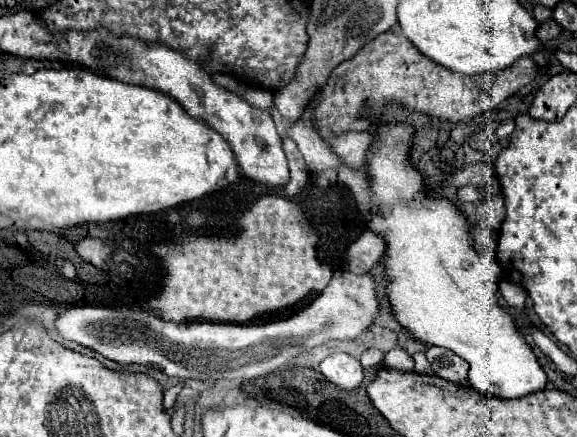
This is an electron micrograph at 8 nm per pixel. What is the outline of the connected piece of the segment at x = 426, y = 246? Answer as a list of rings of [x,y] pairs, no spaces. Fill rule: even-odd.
[[[389,124],[385,128],[379,128],[377,130],[377,142],[371,146],[371,158],[369,158],[369,168],[367,168],[367,174],[371,176],[373,180],[373,204],[379,204],[375,210],[373,210],[373,216],[371,216],[371,222],[369,226],[379,232],[385,242],[387,242],[387,260],[385,260],[385,274],[387,274],[387,290],[389,290],[389,300],[391,300],[391,306],[393,306],[393,314],[397,316],[397,320],[417,338],[417,340],[423,340],[427,342],[429,346],[443,346],[443,348],[449,348],[453,350],[457,356],[465,358],[469,362],[469,382],[473,388],[489,394],[489,396],[497,396],[497,398],[521,398],[525,394],[531,394],[531,392],[539,392],[545,388],[547,384],[547,374],[543,372],[541,364],[537,362],[535,354],[531,352],[529,344],[519,336],[517,328],[515,328],[515,322],[513,318],[499,308],[497,304],[497,274],[501,272],[499,264],[497,264],[497,258],[495,258],[495,250],[491,252],[491,256],[479,256],[475,250],[473,250],[473,242],[471,242],[471,236],[469,236],[469,220],[459,212],[459,208],[449,202],[447,198],[435,198],[435,196],[425,196],[425,184],[423,184],[423,178],[421,174],[407,162],[407,154],[409,154],[409,138],[413,136],[413,130],[409,124]]]

